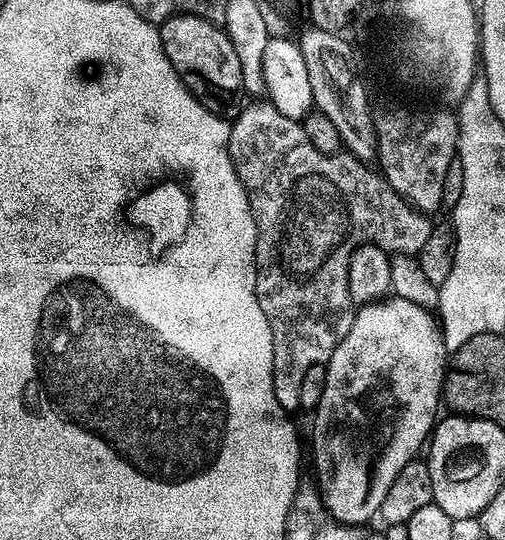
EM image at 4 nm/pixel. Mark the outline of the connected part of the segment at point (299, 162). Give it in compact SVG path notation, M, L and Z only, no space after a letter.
M251 101L240 111L238 117L231 123L229 153L231 154L237 177L249 197L249 205L257 225L257 245L255 246L257 278L255 292L261 305L261 313L265 313L265 317L269 321L269 329L273 333L273 397L277 397L277 402L280 403L281 409L285 409L289 413L295 413L295 411L298 412L300 410L301 377L305 377L305 372L312 365L327 364L331 360L333 349L337 349L337 345L345 337L345 333L349 333L349 329L355 320L356 308L349 297L349 257L351 254L363 243L376 243L388 253L418 256L422 246L425 245L425 241L429 240L433 223L432 220L427 220L430 218L420 211L418 207L411 206L403 196L398 195L374 166L368 165L362 159L356 159L350 153L326 155L317 149L313 149L313 145L309 145L309 137L305 137L305 129L302 122L277 113L277 109L270 101Z

